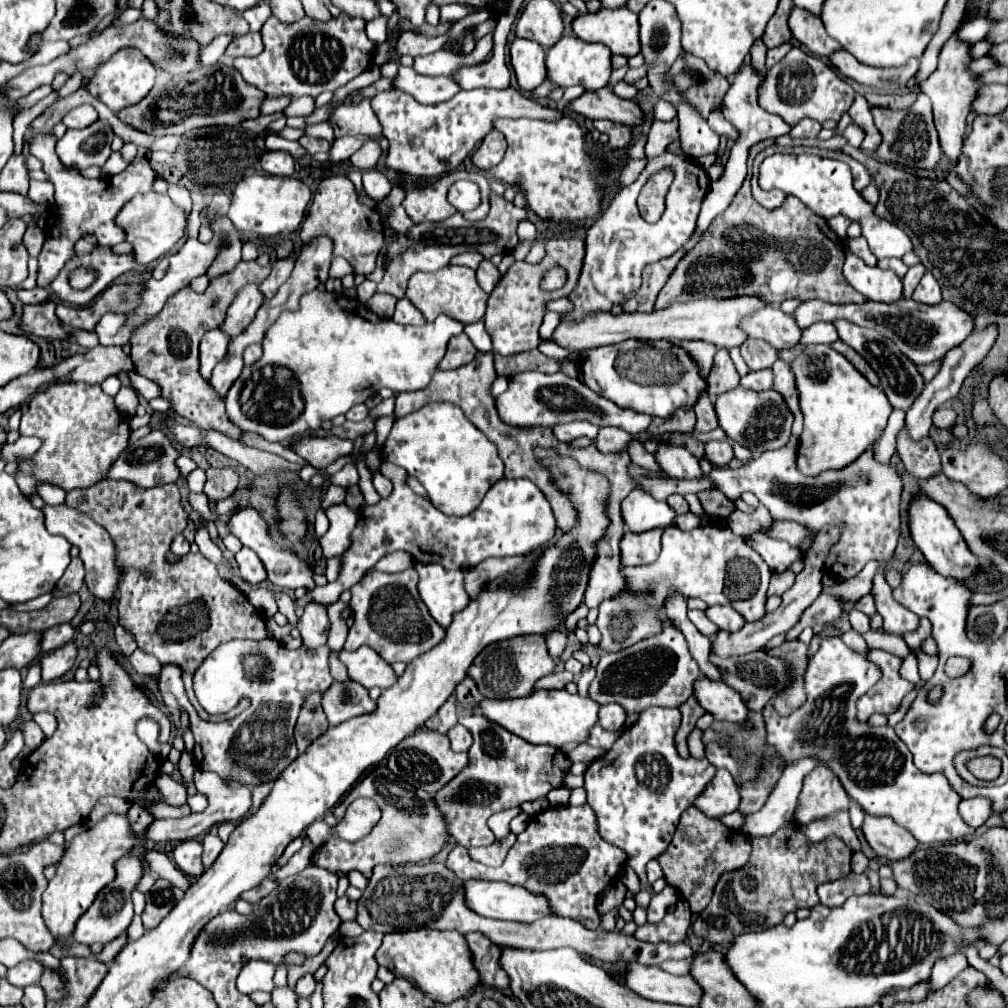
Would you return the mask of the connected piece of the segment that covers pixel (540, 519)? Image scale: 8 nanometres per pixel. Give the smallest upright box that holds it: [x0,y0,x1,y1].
[296,460,556,610]

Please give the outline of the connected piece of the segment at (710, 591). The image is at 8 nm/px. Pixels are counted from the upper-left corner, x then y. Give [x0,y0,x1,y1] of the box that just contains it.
[596,522,772,652]

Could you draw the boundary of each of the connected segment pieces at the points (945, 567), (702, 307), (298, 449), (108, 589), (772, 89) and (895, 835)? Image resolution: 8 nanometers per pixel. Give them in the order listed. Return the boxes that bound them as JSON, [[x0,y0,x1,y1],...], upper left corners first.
[[910,496,978,582],[552,296,768,352],[290,436,352,468],[42,502,118,600],[758,48,856,126],[862,814,918,860]]

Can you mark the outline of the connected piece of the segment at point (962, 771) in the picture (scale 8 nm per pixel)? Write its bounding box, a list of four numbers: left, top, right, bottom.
[954,752,988,786]

